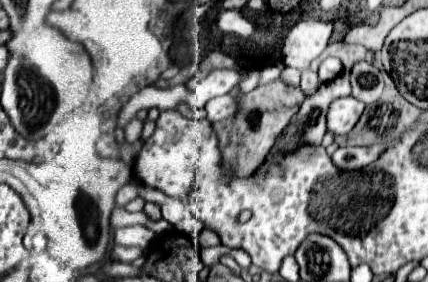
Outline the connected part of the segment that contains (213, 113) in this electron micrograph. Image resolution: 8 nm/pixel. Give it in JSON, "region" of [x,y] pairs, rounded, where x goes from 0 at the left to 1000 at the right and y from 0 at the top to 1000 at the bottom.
{"region":[[[537,337],[491,351],[486,372],[481,372],[481,401],[486,401],[486,422],[491,422],[495,436],[533,415],[547,387],[551,387],[551,365],[547,365],[547,351],[542,351]]]}

